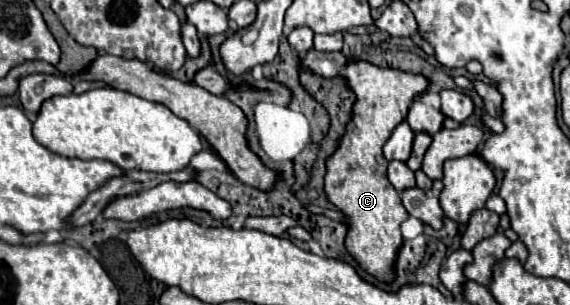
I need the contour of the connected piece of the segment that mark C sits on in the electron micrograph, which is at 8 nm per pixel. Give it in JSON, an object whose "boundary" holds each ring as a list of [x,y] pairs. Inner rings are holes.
{"boundary":[[[310,49],[300,59],[300,67],[302,69],[310,69],[312,73],[328,77],[328,79],[342,77],[342,79],[346,79],[348,89],[356,95],[356,101],[352,105],[352,119],[346,125],[346,133],[344,133],[344,137],[340,137],[338,149],[332,155],[328,155],[328,159],[326,159],[324,191],[326,191],[328,201],[334,203],[348,219],[348,233],[346,233],[346,241],[344,241],[348,253],[360,263],[360,267],[364,271],[368,271],[376,279],[390,281],[392,279],[392,265],[394,265],[394,259],[396,259],[396,251],[402,245],[400,223],[408,217],[408,213],[402,207],[402,201],[400,201],[396,189],[392,187],[392,183],[386,179],[386,185],[384,185],[384,165],[388,167],[388,161],[384,161],[382,145],[392,135],[392,131],[406,119],[410,105],[420,95],[424,95],[424,91],[430,85],[430,79],[424,77],[422,73],[406,73],[406,71],[400,71],[400,69],[382,69],[382,67],[378,67],[374,63],[364,61],[364,59],[350,59],[342,51],[322,53],[322,51]]]}

